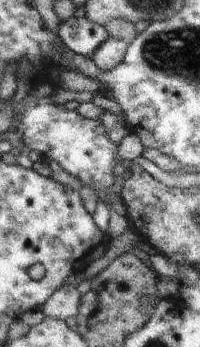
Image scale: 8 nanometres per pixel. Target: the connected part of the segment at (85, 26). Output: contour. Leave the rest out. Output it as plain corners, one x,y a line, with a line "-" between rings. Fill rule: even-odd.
76,16
60,21
57,35
68,49
89,58
109,38
104,26
95,24
86,17

